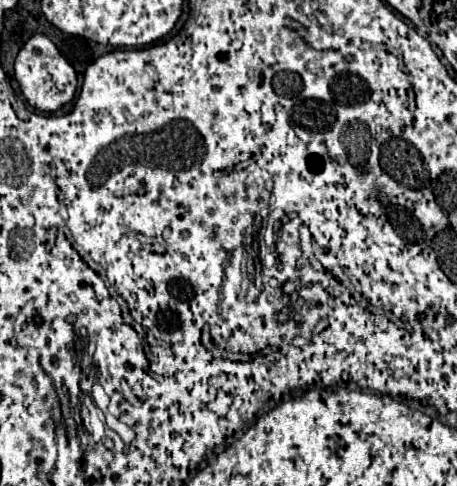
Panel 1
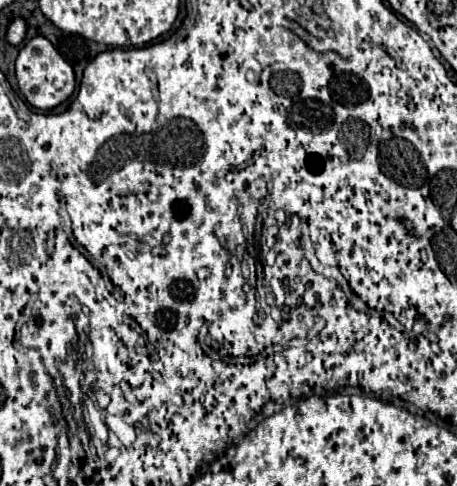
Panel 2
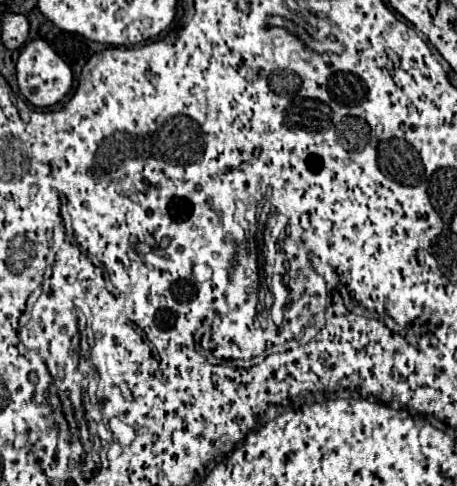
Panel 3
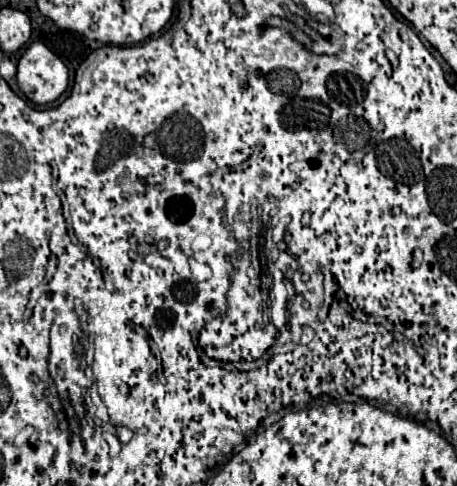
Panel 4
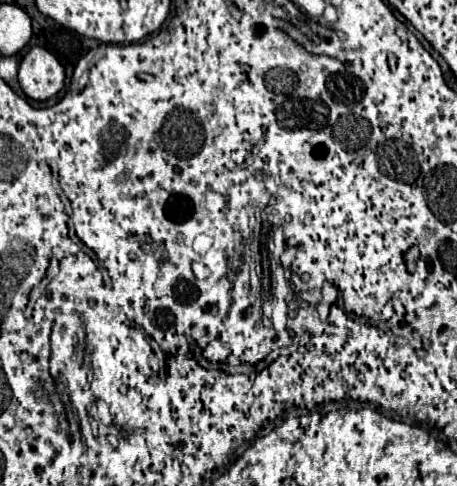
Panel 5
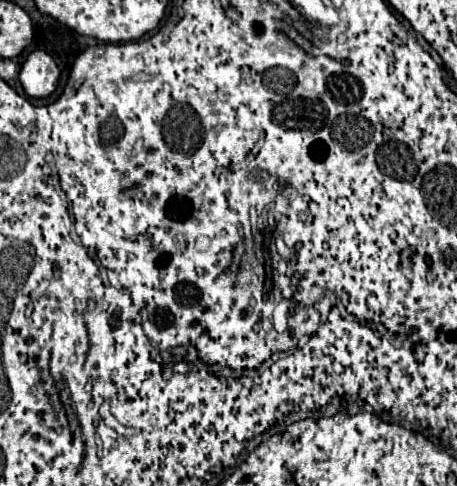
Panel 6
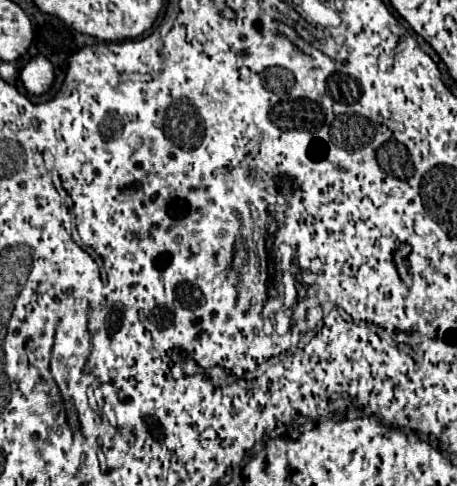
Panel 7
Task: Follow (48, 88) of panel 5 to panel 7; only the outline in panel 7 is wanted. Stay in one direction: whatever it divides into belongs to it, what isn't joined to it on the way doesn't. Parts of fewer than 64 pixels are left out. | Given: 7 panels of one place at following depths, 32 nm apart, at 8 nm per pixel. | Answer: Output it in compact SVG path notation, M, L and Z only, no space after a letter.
M34 56L22 70L22 82L30 94L42 94L54 80L54 68L44 56Z

